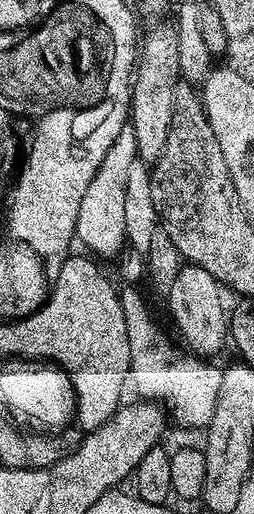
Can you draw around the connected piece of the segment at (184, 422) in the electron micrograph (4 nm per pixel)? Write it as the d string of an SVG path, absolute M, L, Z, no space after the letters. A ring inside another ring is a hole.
M144 356L138 362L131 362L128 371L129 377L134 378L134 388L141 399L161 404L174 409L172 422L178 426L199 426L205 428L210 425L216 400L222 383L222 370L219 367L209 366L209 361L199 360L194 356L179 358L174 356L169 360L157 356Z

